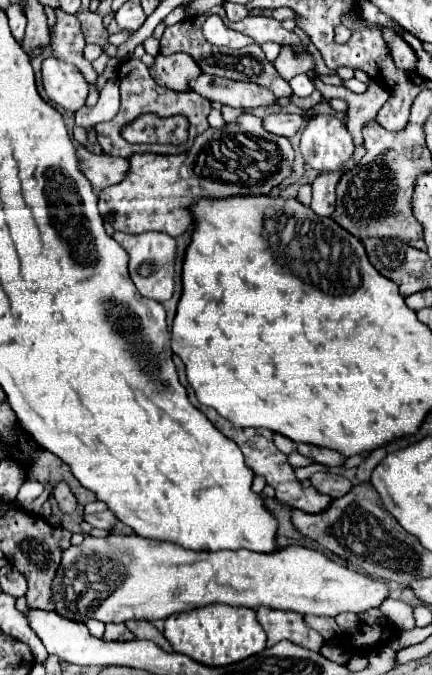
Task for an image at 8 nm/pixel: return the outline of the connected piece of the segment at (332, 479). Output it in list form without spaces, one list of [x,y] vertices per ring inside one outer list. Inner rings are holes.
[[[318,472],[318,474],[310,476],[310,482],[314,488],[318,488],[318,492],[328,494],[332,498],[340,498],[354,488],[354,484],[350,480],[346,480],[338,474],[326,474],[326,472]]]

